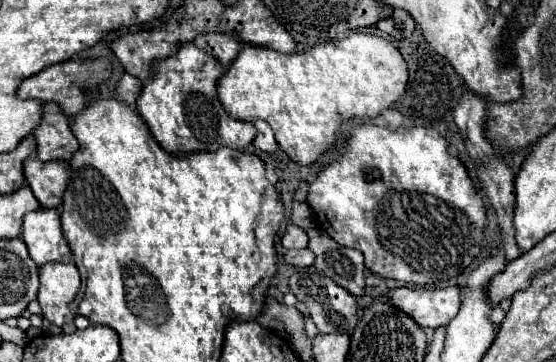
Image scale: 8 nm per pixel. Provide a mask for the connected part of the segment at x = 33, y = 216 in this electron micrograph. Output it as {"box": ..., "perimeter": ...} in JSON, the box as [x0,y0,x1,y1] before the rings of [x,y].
{"box":[22,210,72,266],"perimeter":[[[34,210],[24,216],[22,240],[28,246],[30,258],[44,266],[48,262],[70,262],[72,252],[60,228],[56,210]]]}

